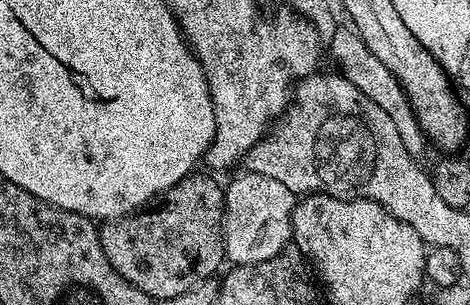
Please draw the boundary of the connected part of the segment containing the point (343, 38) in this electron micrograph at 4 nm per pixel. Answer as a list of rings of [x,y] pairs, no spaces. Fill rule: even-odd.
[[[337,27],[330,40],[330,46],[332,46],[333,57],[340,61],[338,69],[343,77],[350,79],[350,83],[354,83],[354,87],[358,87],[358,91],[362,91],[362,95],[366,95],[366,99],[378,103],[378,107],[382,107],[382,111],[386,111],[386,115],[390,115],[398,135],[402,135],[402,143],[406,143],[406,147],[412,154],[420,155],[424,145],[426,146],[426,138],[414,115],[410,99],[404,88],[398,83],[398,79],[394,79],[394,75],[390,75],[390,70],[370,52],[370,47],[366,47],[366,43],[362,43],[362,39],[351,27]]]

